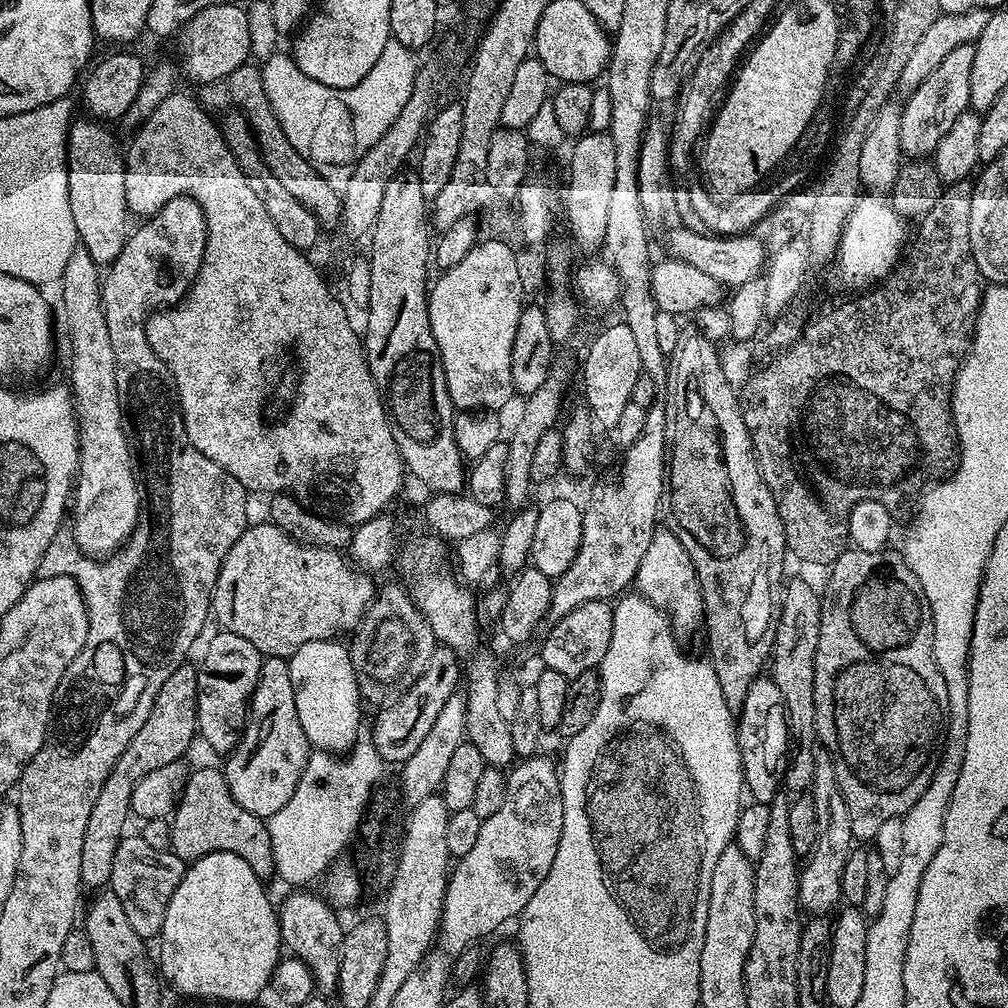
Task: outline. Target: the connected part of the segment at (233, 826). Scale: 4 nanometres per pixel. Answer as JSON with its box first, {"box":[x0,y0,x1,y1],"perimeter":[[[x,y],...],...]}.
{"box":[170,767,276,881],"perimeter":[[[219,767],[200,768],[197,772],[196,769],[189,771],[188,780],[184,783],[170,823],[170,850],[179,860],[191,862],[206,854],[229,852],[238,854],[238,858],[242,858],[242,862],[247,862],[250,870],[254,870],[254,874],[258,874],[262,881],[267,881],[268,875],[271,877],[276,871],[267,823],[261,817],[250,814],[250,810],[242,810],[242,806],[234,802],[234,794],[230,794],[230,786]]]}

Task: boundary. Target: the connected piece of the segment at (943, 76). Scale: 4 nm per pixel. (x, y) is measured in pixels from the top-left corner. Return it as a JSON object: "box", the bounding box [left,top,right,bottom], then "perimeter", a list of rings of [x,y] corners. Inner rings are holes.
{"box":[900,43,975,158],"perimeter":[[[975,43],[963,44],[950,50],[946,58],[934,69],[934,74],[926,78],[903,101],[900,114],[900,150],[908,158],[928,158],[935,153],[944,132],[962,113],[970,108],[970,66],[974,66]]]}

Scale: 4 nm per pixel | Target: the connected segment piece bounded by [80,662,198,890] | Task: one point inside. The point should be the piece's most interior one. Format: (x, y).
(169, 729)

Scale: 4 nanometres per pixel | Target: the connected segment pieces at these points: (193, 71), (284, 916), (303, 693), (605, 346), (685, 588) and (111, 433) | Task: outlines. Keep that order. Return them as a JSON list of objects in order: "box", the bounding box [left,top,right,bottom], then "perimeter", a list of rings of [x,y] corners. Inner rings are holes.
[{"box":[180,2,252,85],"perimeter":[[[225,2],[222,6],[206,6],[206,10],[199,12],[192,21],[184,25],[183,36],[184,41],[180,44],[180,52],[184,55],[182,72],[196,80],[197,85],[226,78],[226,74],[249,63],[252,56],[248,13],[232,2]]]},{"box":[279,890,346,994],"perimeter":[[[292,890],[284,900],[284,905],[279,905],[280,917],[280,943],[288,948],[293,957],[300,960],[309,968],[315,991],[320,994],[336,992],[338,986],[338,970],[342,960],[342,950],[346,947],[346,932],[340,925],[340,920],[332,906],[324,899],[323,895],[316,896],[312,890]]]},{"box":[287,639,360,754],"perimeter":[[[335,639],[315,640],[298,646],[293,656],[287,657],[290,682],[294,682],[294,706],[298,706],[298,722],[306,730],[306,738],[313,749],[344,754],[357,743],[360,732],[360,684],[356,681],[358,669],[352,663],[352,653],[347,647],[335,644]]]},{"box":[584,322,642,430],"perimeter":[[[616,322],[604,328],[592,340],[584,356],[584,396],[593,421],[605,424],[608,430],[615,429],[622,410],[631,402],[633,387],[642,375],[642,358],[638,358],[638,345],[632,337],[630,326]]]},{"box":[634,530,704,637],"perimeter":[[[670,530],[657,531],[650,546],[646,546],[646,554],[642,554],[642,562],[636,571],[634,588],[655,608],[664,609],[673,629],[681,637],[692,636],[696,631],[701,631],[704,603],[694,562],[690,562],[690,554],[686,554],[682,542],[678,542],[678,538]]]},{"box":[58,247,140,558],"perimeter":[[[77,247],[74,254],[70,254],[70,262],[66,262],[63,280],[59,281],[58,288],[64,291],[64,316],[68,319],[68,340],[72,343],[72,384],[70,383],[70,394],[74,399],[76,416],[80,425],[80,466],[74,481],[74,503],[70,508],[70,531],[76,540],[76,545],[93,558],[104,558],[109,554],[121,549],[128,542],[128,537],[136,529],[136,519],[140,517],[140,489],[136,483],[136,474],[132,467],[132,452],[128,449],[128,435],[124,432],[124,419],[122,418],[122,406],[118,402],[118,382],[116,381],[116,363],[114,362],[114,346],[110,346],[110,330],[106,330],[106,318],[104,307],[100,297],[100,285],[102,283],[102,272],[90,258],[87,248]]]}]

